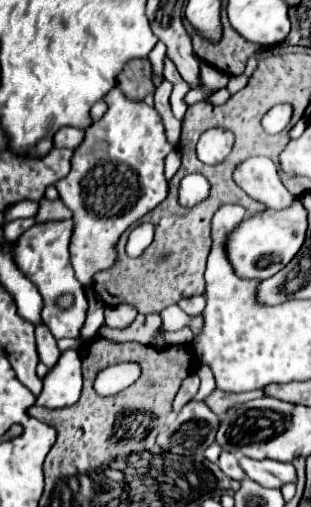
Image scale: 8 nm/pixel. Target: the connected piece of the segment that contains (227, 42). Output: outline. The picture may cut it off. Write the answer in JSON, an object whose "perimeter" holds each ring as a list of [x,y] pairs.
{"perimeter":[[[224,17],[222,19],[224,23],[224,37],[218,45],[212,45],[208,41],[204,41],[202,37],[198,37],[194,31],[194,53],[210,63],[212,67],[220,69],[222,73],[234,73],[234,71],[244,71],[244,65],[246,65],[246,59],[248,57],[254,57],[258,55],[260,47],[254,45],[254,43],[248,43],[246,39],[242,39],[228,23],[228,19]]]}

